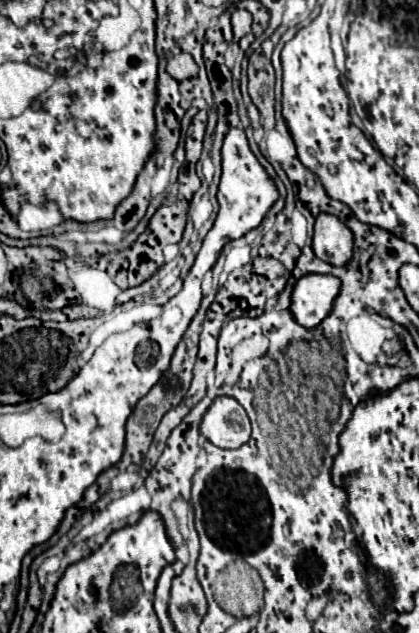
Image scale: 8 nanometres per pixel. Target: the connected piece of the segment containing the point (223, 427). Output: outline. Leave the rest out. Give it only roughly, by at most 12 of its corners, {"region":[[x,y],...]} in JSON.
{"region":[[220,396],[200,434],[218,448],[250,440],[250,420],[234,398]]}

